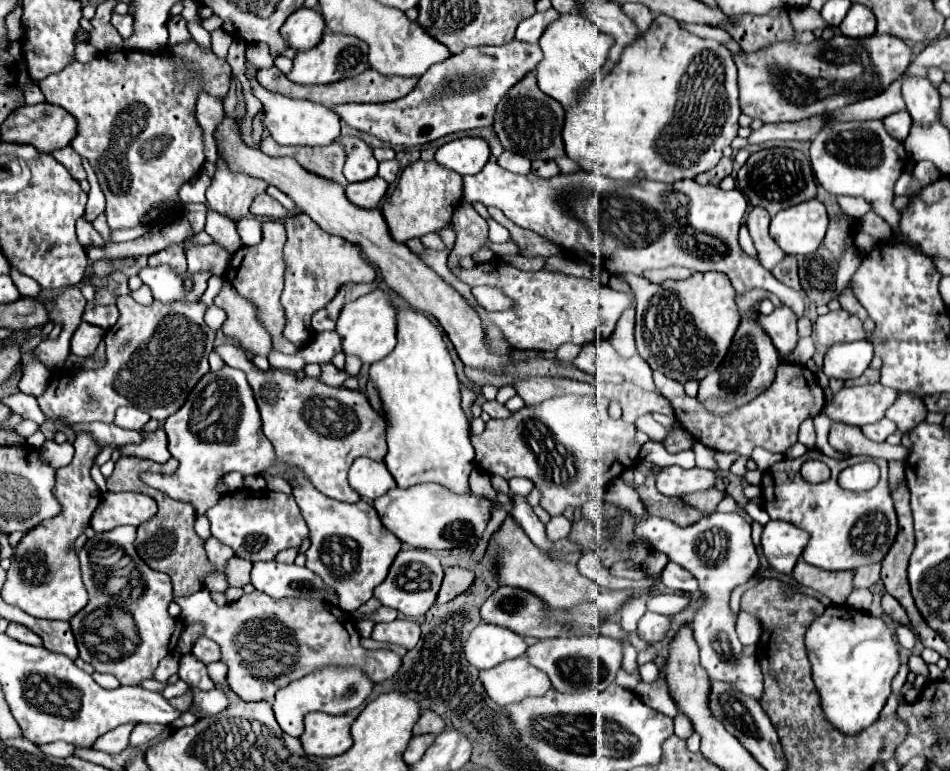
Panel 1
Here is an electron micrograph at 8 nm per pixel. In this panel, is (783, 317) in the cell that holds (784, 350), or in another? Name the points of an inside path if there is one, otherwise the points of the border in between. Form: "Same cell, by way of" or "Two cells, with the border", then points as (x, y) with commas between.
Same cell, by way of (786, 334)

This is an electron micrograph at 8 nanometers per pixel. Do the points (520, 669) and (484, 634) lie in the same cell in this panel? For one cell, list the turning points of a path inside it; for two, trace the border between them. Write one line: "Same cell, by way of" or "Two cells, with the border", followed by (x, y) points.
Two cells, with the border (479, 671), (493, 669), (494, 667), (497, 667), (500, 663), (504, 663), (504, 661), (517, 659), (518, 657), (521, 657), (522, 655), (526, 654)

